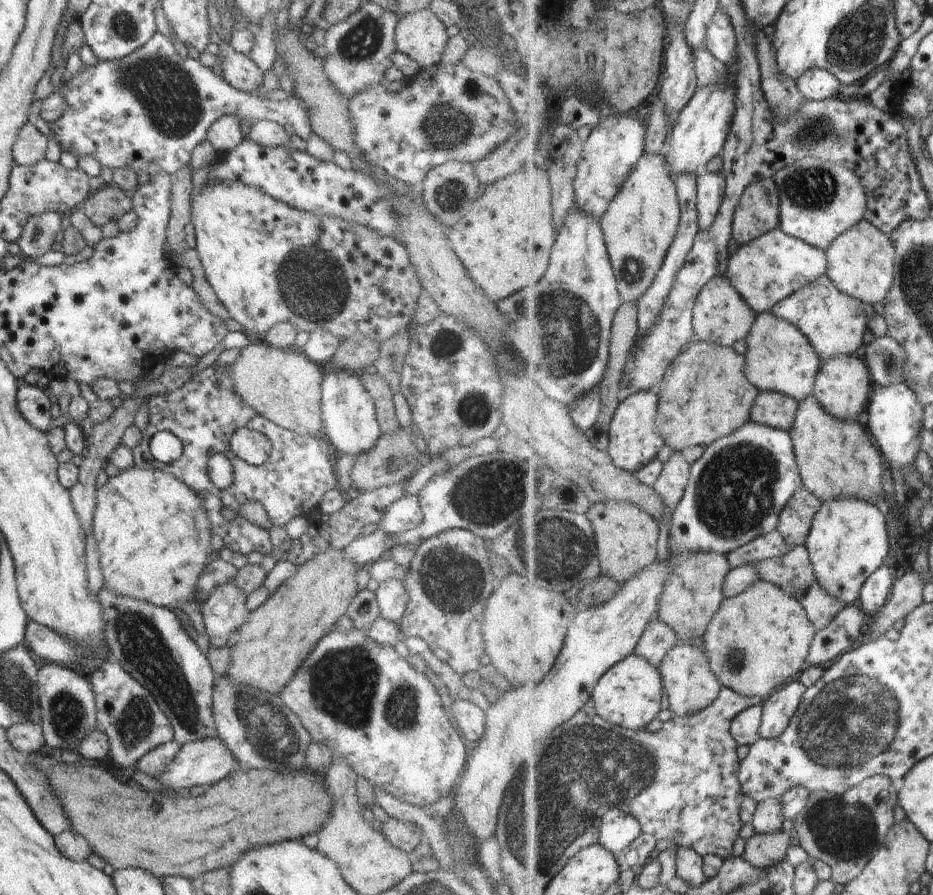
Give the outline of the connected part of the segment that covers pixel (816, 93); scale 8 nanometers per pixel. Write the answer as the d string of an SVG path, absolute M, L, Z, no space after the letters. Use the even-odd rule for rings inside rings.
M811 68L797 80L801 91L808 99L824 100L838 97L840 83L843 83L833 72L821 68Z

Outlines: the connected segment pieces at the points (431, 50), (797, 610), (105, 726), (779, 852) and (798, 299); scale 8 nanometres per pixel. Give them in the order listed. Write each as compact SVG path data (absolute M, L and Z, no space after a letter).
M430 10L402 15L395 26L397 50L417 62L422 69L441 62L448 42L447 26Z
M762 580L745 590L740 596L728 597L724 600L707 635L703 636L703 644L707 655L711 658L715 675L724 686L749 697L766 698L772 692L772 682L774 688L786 686L796 674L805 670L804 664L809 660L818 631L808 609L798 597L792 596L792 593L780 588L780 585Z
M109 657L88 679L93 690L97 728L107 734L110 760L116 766L135 768L147 752L173 740L170 721L158 708L154 697L116 659Z
M784 829L775 833L756 833L752 839L747 842L743 855L758 868L769 870L773 866L787 860L788 850L792 848L792 836Z
M824 275L779 302L773 311L798 326L812 341L822 359L827 361L838 355L864 355L864 338L870 318L865 305L860 299L840 290L828 275Z

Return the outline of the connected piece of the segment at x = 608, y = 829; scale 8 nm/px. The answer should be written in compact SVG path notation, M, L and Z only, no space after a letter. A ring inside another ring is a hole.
M611 808L604 816L602 843L612 853L622 852L642 836L643 824L624 808Z

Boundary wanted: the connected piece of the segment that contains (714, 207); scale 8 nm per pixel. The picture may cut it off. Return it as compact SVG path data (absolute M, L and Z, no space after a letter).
M722 173L700 174L698 181L699 213L702 229L714 227L727 196L727 176Z

